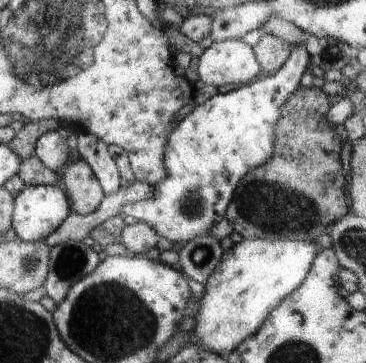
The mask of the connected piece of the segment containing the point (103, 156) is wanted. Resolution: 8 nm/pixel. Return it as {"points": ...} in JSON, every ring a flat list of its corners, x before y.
{"points":[[78,133,77,153,95,170,106,196,116,195,124,187,118,163,108,151,108,144,96,135]]}

